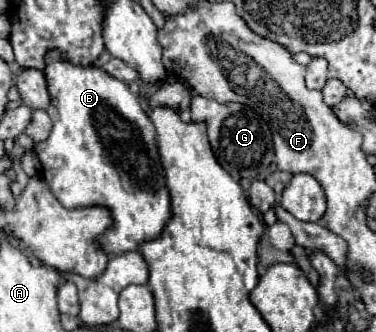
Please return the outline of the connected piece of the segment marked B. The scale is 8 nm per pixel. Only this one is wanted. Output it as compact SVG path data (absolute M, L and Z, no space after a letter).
M59 52L47 54L45 76L51 94L47 114L53 120L53 130L51 136L45 142L35 144L33 150L41 162L41 176L49 184L53 196L67 208L103 206L111 212L111 226L97 238L99 248L109 256L137 250L143 242L159 238L163 226L171 220L171 196L155 142L155 126L143 110L139 96L133 94L125 82L97 68L97 64L75 66L65 62Z

